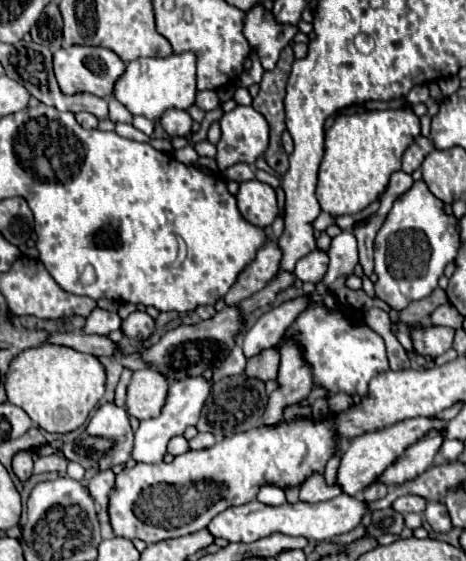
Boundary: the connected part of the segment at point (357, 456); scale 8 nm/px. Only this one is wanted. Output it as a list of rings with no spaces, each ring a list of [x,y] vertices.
[[[435,416],[431,418],[409,418],[409,420],[401,420],[393,426],[387,426],[383,430],[375,430],[375,432],[367,432],[367,434],[361,434],[357,436],[355,440],[351,440],[349,448],[343,452],[341,456],[341,466],[339,466],[339,472],[337,472],[337,484],[343,488],[343,492],[351,494],[351,496],[357,496],[361,494],[365,488],[369,488],[375,478],[387,468],[391,466],[411,444],[415,444],[419,438],[423,438],[427,432],[431,430],[445,430],[447,422],[445,420],[439,420]]]

